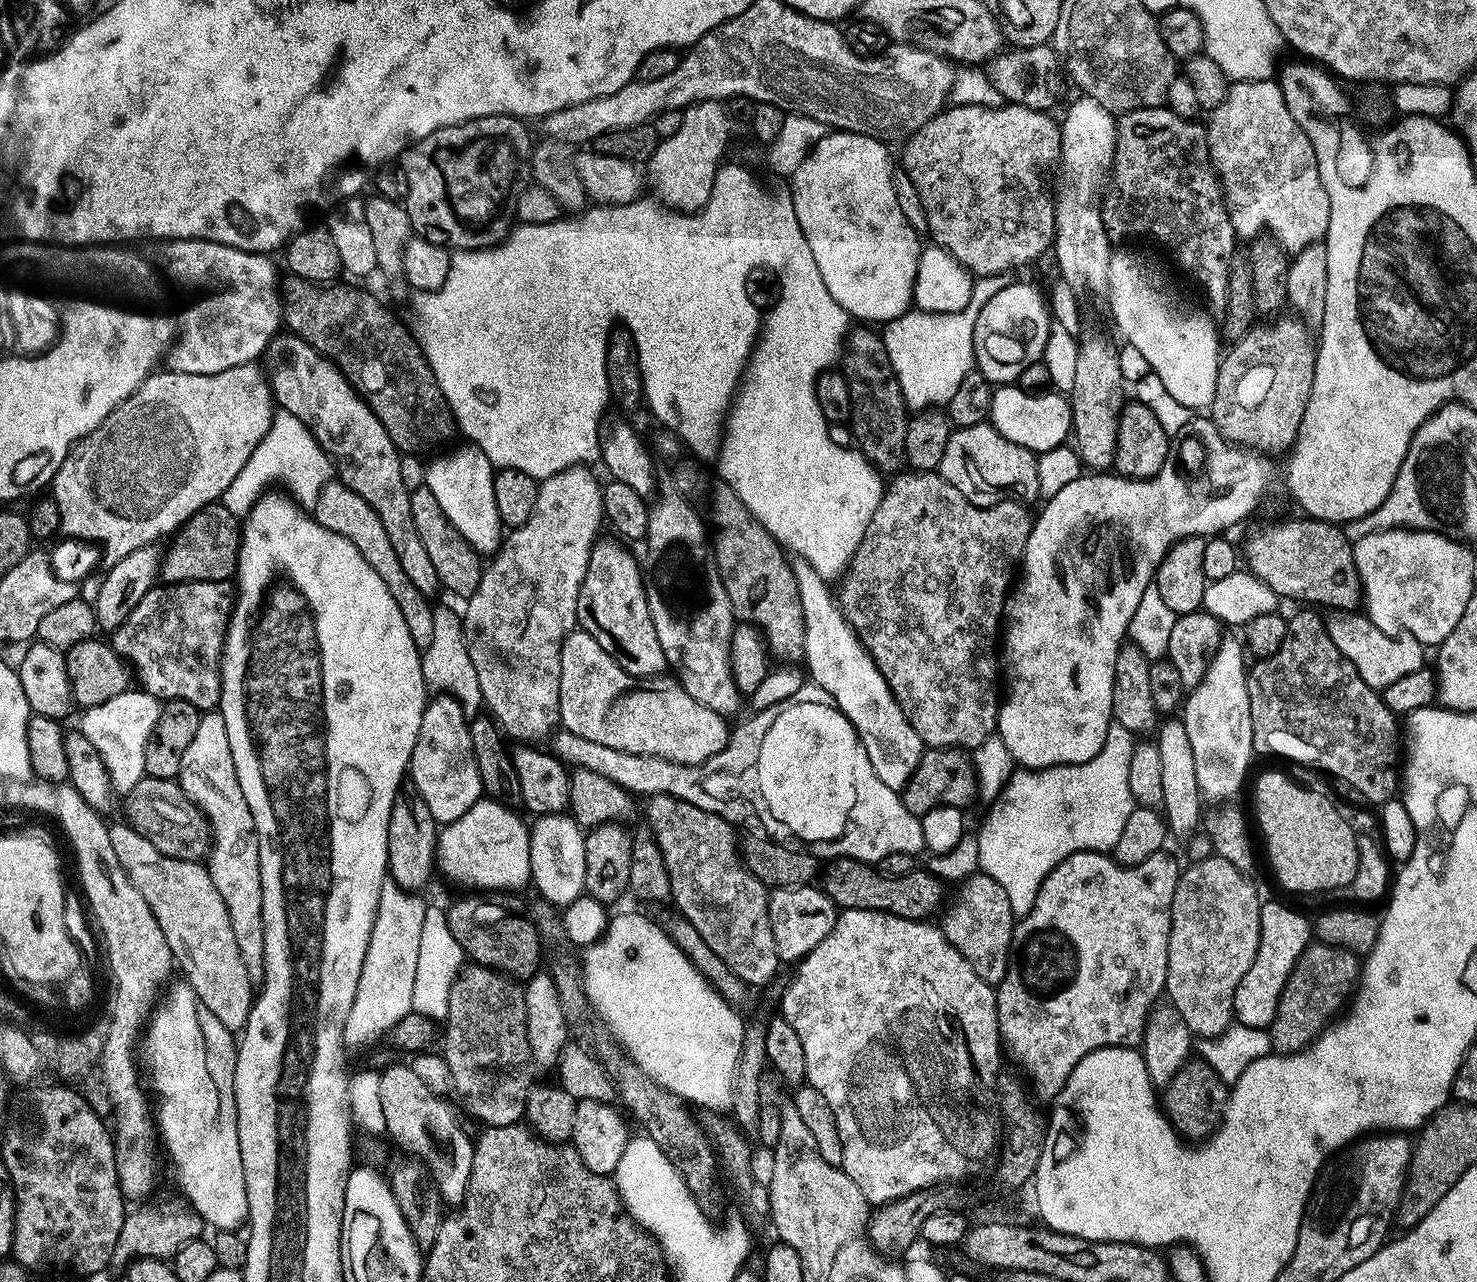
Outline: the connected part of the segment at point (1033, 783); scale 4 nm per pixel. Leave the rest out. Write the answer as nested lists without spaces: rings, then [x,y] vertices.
[[[1111,723],[1108,726],[1106,734],[1106,742],[1102,746],[1102,750],[1098,750],[1098,754],[1094,754],[1094,758],[1090,758],[1081,764],[1056,764],[1052,768],[1038,768],[1035,770],[1016,770],[1009,777],[1007,784],[1001,789],[999,796],[991,801],[988,817],[984,820],[984,825],[978,830],[978,858],[980,859],[979,871],[983,875],[994,878],[994,882],[998,882],[998,886],[1002,886],[1002,890],[1006,890],[1006,898],[1010,898],[1010,910],[1013,917],[1019,918],[1026,915],[1034,906],[1034,898],[1038,894],[1038,890],[1042,886],[1042,882],[1050,874],[1050,870],[1054,865],[1060,864],[1070,854],[1075,852],[1108,852],[1115,849],[1118,842],[1118,834],[1122,834],[1122,829],[1126,826],[1126,818],[1130,818],[1134,801],[1130,794],[1130,786],[1128,785],[1128,770],[1130,766],[1130,758],[1134,747],[1133,733],[1127,732],[1123,726],[1118,723]]]

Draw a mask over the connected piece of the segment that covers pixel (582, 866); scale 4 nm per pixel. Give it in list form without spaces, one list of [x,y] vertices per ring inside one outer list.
[[[549,812],[535,817],[531,821],[528,833],[528,867],[530,880],[541,893],[543,899],[563,910],[570,902],[585,895],[584,879],[586,878],[586,850],[584,849],[585,833],[571,815]]]

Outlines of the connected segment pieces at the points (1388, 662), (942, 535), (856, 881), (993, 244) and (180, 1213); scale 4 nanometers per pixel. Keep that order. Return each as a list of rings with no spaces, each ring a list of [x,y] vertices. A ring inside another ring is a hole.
[[[1336,610],[1327,617],[1328,633],[1334,646],[1354,662],[1358,674],[1374,689],[1383,690],[1390,682],[1398,682],[1405,674],[1414,674],[1414,670],[1425,667],[1425,645],[1407,634],[1391,636],[1368,621],[1367,615],[1352,610]]]
[[[901,471],[893,475],[883,489],[883,495],[866,526],[866,532],[860,542],[852,561],[842,573],[839,581],[838,599],[840,609],[848,625],[856,632],[856,637],[868,649],[874,658],[878,670],[886,678],[892,691],[892,697],[900,704],[903,712],[907,712],[914,730],[922,737],[925,745],[933,748],[955,748],[963,746],[968,750],[975,750],[988,736],[996,732],[996,719],[1000,717],[1001,693],[996,693],[996,676],[998,680],[998,633],[1002,628],[1002,613],[1006,608],[1006,597],[1010,592],[1012,580],[1012,567],[1019,565],[1024,558],[1026,542],[1030,538],[1033,513],[1028,513],[1023,503],[1014,499],[1006,499],[997,504],[983,508],[970,502],[950,482],[940,477],[939,471],[913,472]]]
[[[836,858],[831,861],[832,864],[828,869],[823,869],[822,880],[824,876],[824,884],[822,883],[822,891],[824,891],[830,899],[835,902],[837,909],[845,908],[869,908],[870,910],[878,910],[879,912],[892,912],[895,916],[901,916],[907,920],[919,920],[921,922],[932,918],[932,915],[939,913],[945,907],[946,896],[944,900],[945,881],[936,876],[932,876],[927,870],[915,870],[901,876],[889,876],[881,874],[871,864],[864,864],[860,860],[845,860]]]
[[[1003,103],[995,108],[987,108],[981,104],[958,104],[945,107],[930,122],[926,122],[910,138],[912,144],[912,166],[910,173],[918,194],[921,196],[922,206],[925,207],[926,222],[928,223],[927,235],[933,236],[939,247],[948,251],[963,268],[967,268],[973,277],[1000,276],[1011,268],[1020,268],[1031,260],[1036,260],[1044,251],[1053,247],[1056,238],[1056,205],[1057,197],[1052,197],[1052,188],[1048,185],[1048,164],[1044,161],[1044,136],[1055,137],[1058,132],[1057,121],[1051,120],[1048,112],[1039,112],[1026,106]]]
[[[184,1198],[160,1200],[157,1204],[138,1209],[137,1212],[129,1211],[124,1217],[122,1230],[118,1234],[115,1263],[124,1266],[133,1258],[142,1256],[171,1258],[186,1242],[201,1239],[205,1235],[204,1231],[206,1231],[206,1225],[203,1218]]]

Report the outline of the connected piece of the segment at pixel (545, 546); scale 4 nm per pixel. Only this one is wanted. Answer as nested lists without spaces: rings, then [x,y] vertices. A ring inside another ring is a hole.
[[[575,464],[572,468],[567,468],[554,474],[547,476],[544,480],[539,481],[536,490],[536,501],[534,502],[534,510],[530,514],[530,518],[526,518],[526,522],[522,526],[511,529],[503,537],[502,543],[498,551],[491,557],[492,560],[487,561],[486,567],[480,573],[480,581],[478,582],[478,590],[474,590],[474,594],[467,597],[465,608],[462,608],[462,619],[464,622],[464,637],[468,643],[468,653],[470,654],[470,662],[474,662],[474,671],[478,674],[478,686],[482,690],[482,698],[486,705],[487,711],[491,713],[497,725],[502,729],[505,737],[513,736],[514,739],[520,740],[516,742],[540,742],[540,740],[549,735],[557,727],[560,718],[560,658],[562,649],[565,647],[569,632],[577,627],[576,611],[578,610],[578,594],[582,586],[582,578],[585,577],[588,558],[592,553],[592,545],[598,538],[600,524],[605,523],[604,511],[602,510],[602,484],[596,481],[596,476],[591,472],[591,467],[584,464]],[[512,667],[516,668],[513,672],[499,672],[499,668]]]

